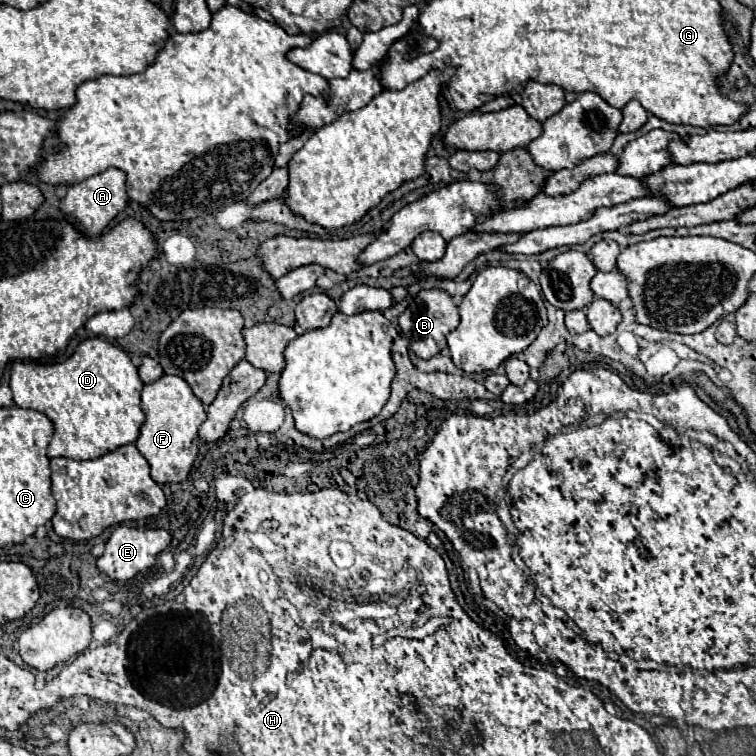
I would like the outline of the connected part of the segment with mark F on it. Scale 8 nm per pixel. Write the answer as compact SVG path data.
M162 375L158 381L144 385L140 407L146 419L134 445L150 463L150 477L158 485L184 481L198 455L198 427L206 421L204 405L182 377Z

